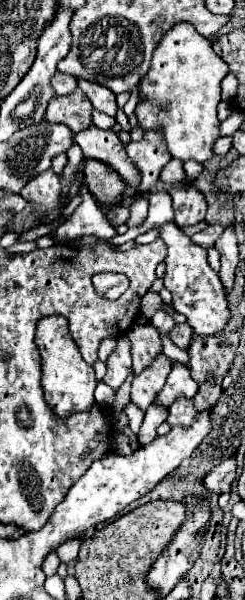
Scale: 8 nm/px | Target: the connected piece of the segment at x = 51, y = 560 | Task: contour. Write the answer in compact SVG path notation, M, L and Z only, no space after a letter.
M51 551L51 553L45 557L41 569L43 569L45 575L55 575L55 573L57 573L57 567L59 567L59 557L57 557L55 551Z

